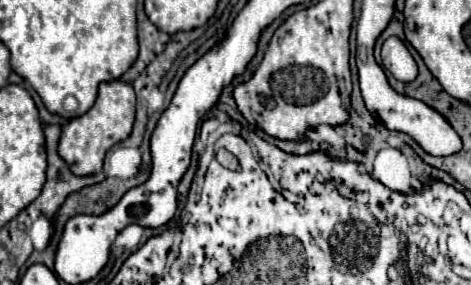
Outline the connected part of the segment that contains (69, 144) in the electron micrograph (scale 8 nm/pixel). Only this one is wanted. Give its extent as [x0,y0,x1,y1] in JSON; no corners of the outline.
[58,80,136,176]

